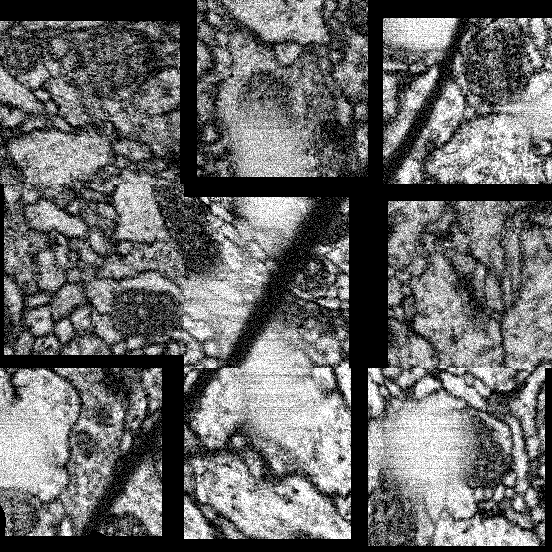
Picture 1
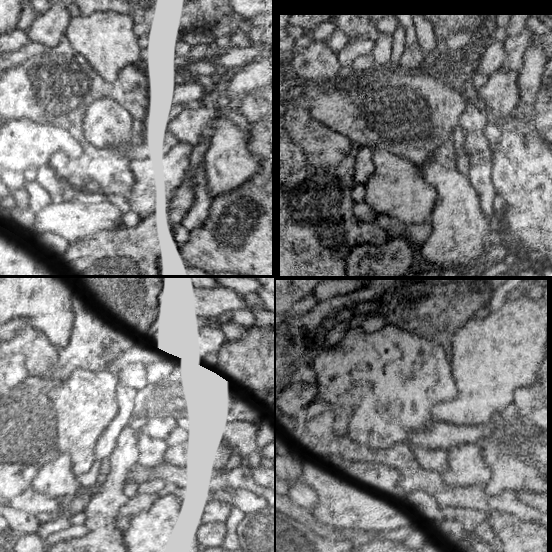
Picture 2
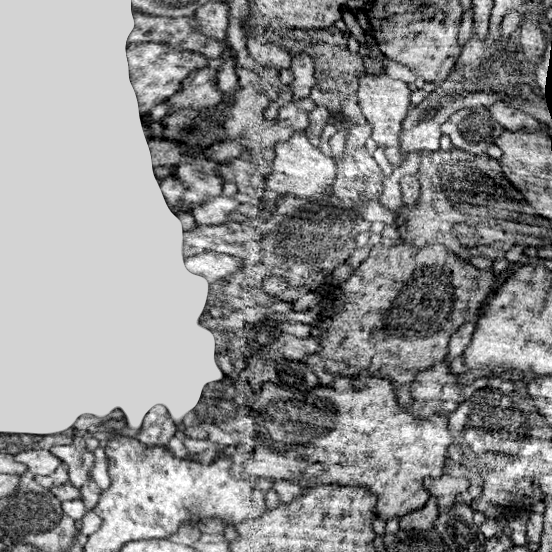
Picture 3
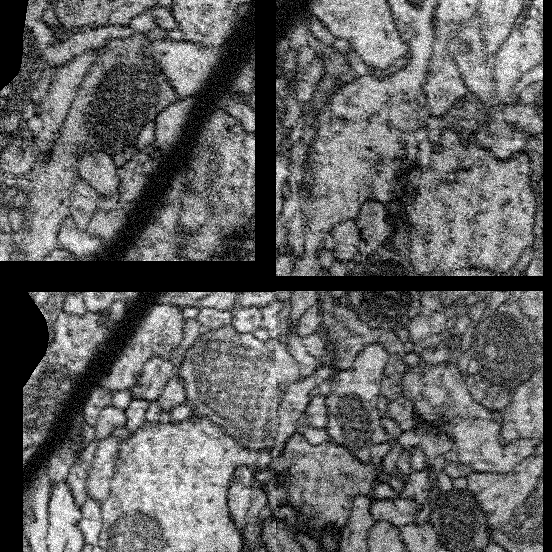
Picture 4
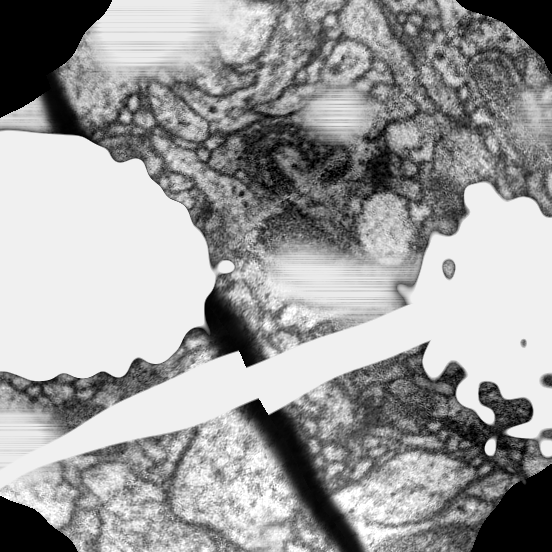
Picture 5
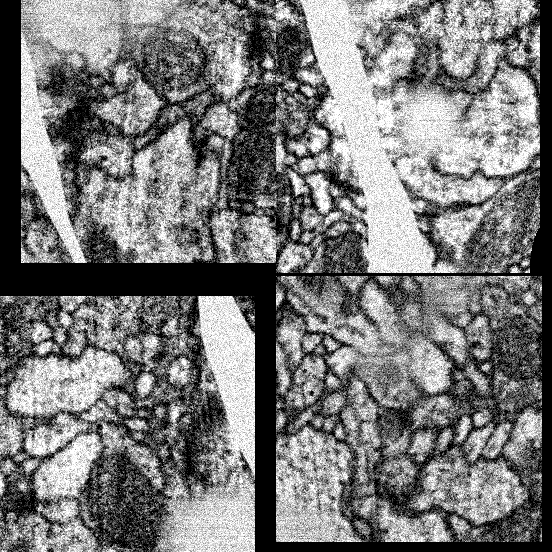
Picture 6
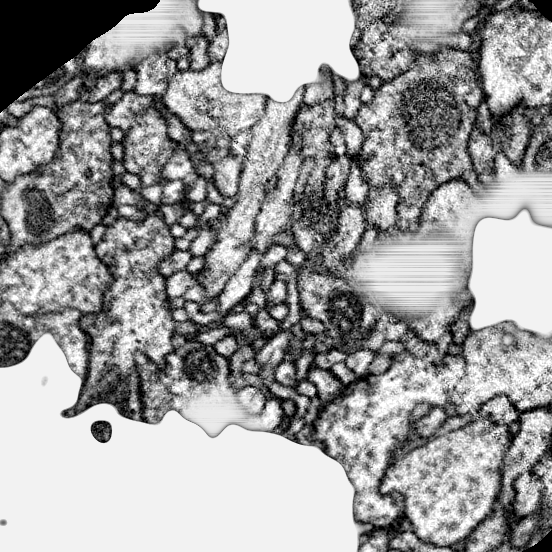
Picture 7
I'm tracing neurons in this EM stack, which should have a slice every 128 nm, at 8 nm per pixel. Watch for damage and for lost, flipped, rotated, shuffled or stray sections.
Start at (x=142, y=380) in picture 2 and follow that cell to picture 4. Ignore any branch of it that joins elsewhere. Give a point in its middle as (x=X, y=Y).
(x=317, y=416)

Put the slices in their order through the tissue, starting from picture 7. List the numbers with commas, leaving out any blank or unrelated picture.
7, 3, 1, 6, 5, 4, 2

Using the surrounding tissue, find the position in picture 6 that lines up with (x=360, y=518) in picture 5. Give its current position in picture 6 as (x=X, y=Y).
(x=114, y=50)

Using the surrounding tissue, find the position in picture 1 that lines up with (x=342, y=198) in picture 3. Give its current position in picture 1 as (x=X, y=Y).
(x=155, y=185)

